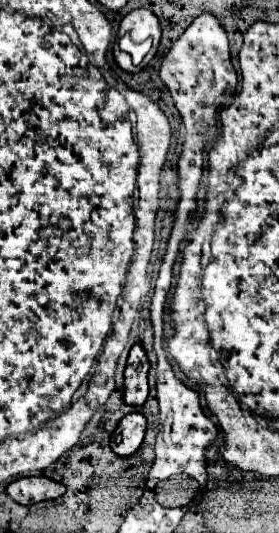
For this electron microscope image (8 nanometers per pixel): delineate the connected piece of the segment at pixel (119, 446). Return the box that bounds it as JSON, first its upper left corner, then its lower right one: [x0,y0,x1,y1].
[109,412,145,456]

